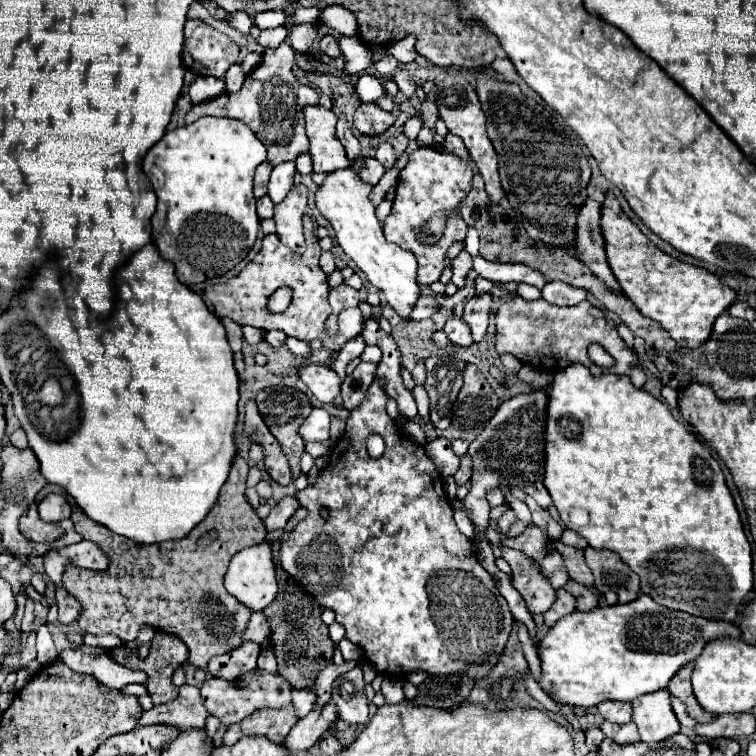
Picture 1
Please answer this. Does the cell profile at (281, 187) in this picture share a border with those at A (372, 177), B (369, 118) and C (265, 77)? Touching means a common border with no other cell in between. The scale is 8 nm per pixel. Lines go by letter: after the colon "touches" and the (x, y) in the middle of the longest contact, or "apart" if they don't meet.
A: apart
B: apart
C: touches (283, 161)

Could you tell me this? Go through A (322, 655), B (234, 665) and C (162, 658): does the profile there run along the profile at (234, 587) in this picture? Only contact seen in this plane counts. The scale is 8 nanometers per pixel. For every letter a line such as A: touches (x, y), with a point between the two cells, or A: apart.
A: touches (276, 592)
B: apart
C: apart

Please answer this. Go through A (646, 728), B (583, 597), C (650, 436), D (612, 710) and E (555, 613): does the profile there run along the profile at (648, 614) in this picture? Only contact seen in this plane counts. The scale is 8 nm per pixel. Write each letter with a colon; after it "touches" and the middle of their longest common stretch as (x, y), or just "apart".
A: touches (647, 693)
B: touches (588, 609)
C: touches (684, 611)
D: touches (613, 700)
E: touches (562, 617)

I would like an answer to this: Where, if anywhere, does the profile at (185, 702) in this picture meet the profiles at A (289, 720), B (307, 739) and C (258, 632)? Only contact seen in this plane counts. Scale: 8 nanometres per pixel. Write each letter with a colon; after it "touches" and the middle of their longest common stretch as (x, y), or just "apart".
A: apart
B: apart
C: apart

